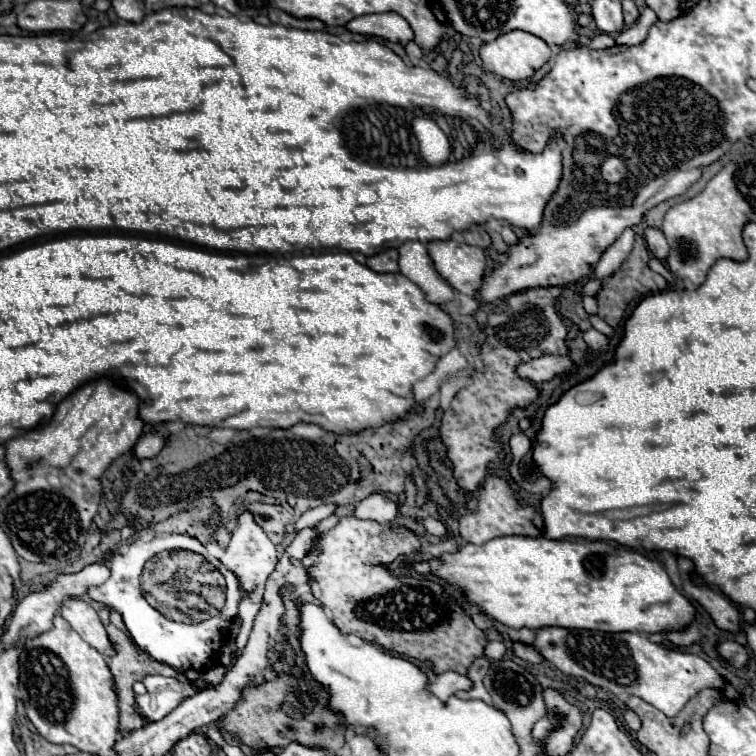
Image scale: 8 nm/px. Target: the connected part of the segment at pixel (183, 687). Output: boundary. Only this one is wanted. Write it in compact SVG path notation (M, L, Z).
M146 676L144 678L146 694L136 696L140 712L148 720L162 720L168 712L172 712L184 698L200 692L202 686L190 686L176 678L166 676Z

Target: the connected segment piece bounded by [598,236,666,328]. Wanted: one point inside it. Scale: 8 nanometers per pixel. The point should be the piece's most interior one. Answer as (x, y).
(634, 279)

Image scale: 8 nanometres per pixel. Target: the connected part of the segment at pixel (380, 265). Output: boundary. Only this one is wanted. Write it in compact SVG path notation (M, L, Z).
M390 248L376 256L370 256L366 266L372 268L374 272L398 272L398 250Z

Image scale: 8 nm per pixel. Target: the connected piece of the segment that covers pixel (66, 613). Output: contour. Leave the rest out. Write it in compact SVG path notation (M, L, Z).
M70 598L62 604L60 614L80 634L80 638L88 642L92 648L96 648L104 656L116 654L114 642L108 638L108 632L102 620L98 618L96 610L88 602L84 602L82 598Z

